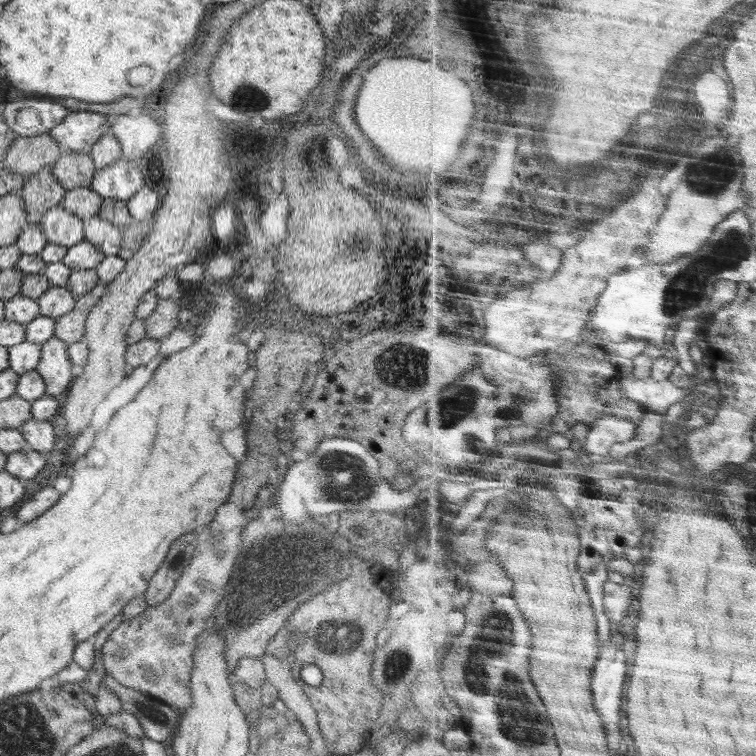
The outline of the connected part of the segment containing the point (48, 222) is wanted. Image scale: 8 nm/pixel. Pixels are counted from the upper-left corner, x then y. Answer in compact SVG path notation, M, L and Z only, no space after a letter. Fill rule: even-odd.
M56 206L42 215L40 225L50 244L71 247L84 240L83 221L63 206Z

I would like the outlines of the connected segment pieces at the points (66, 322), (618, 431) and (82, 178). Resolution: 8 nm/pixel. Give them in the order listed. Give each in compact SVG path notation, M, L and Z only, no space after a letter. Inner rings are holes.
M98 282L97 285L86 294L76 298L74 308L65 315L55 319L55 333L53 336L72 344L80 342L86 332L86 322L89 312L104 294L106 285Z
M605 415L590 428L583 448L592 456L599 454L609 458L616 444L636 438L638 427L632 419Z
M63 149L55 164L50 166L54 178L67 190L74 187L90 187L96 172L92 157L88 153Z

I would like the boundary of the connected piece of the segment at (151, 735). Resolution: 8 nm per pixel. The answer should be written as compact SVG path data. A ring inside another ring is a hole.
M108 674L104 675L102 684L121 700L124 712L139 720L143 733L149 739L162 743L172 738L172 734L178 730L180 712L170 705L146 693L122 686Z

